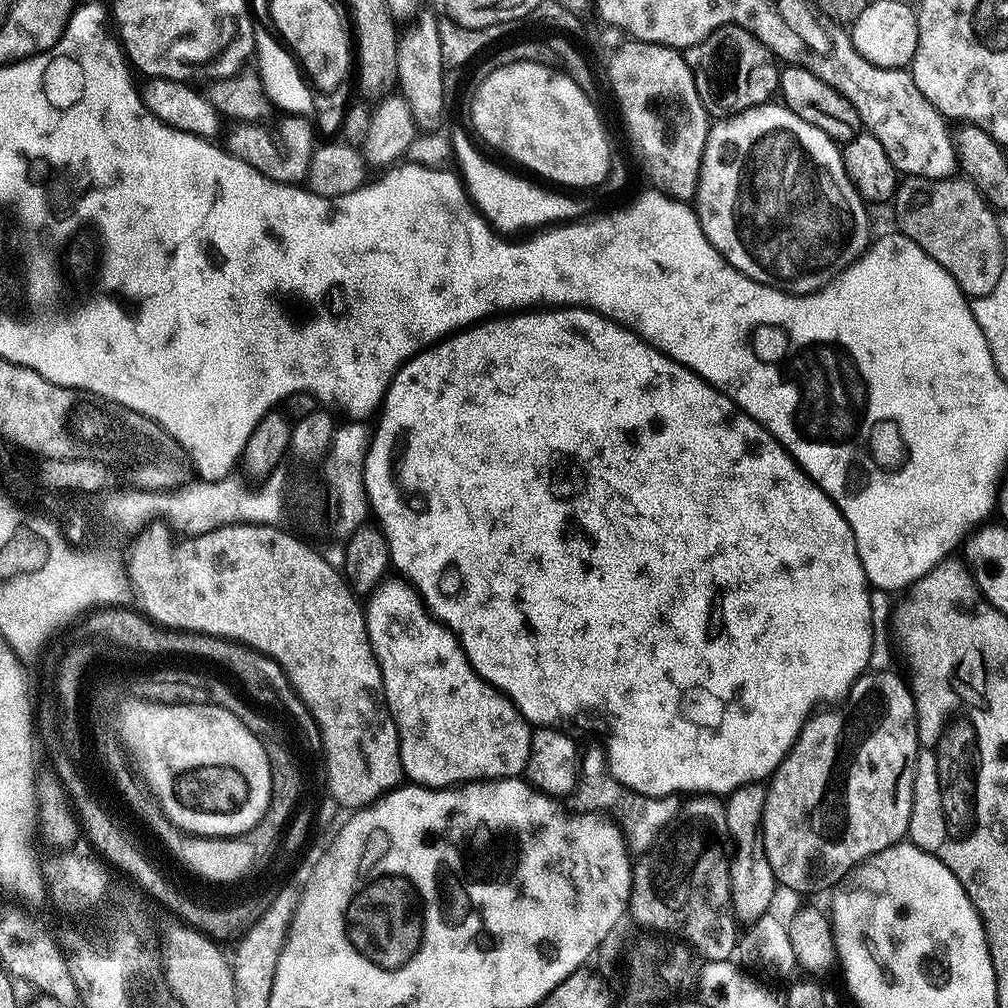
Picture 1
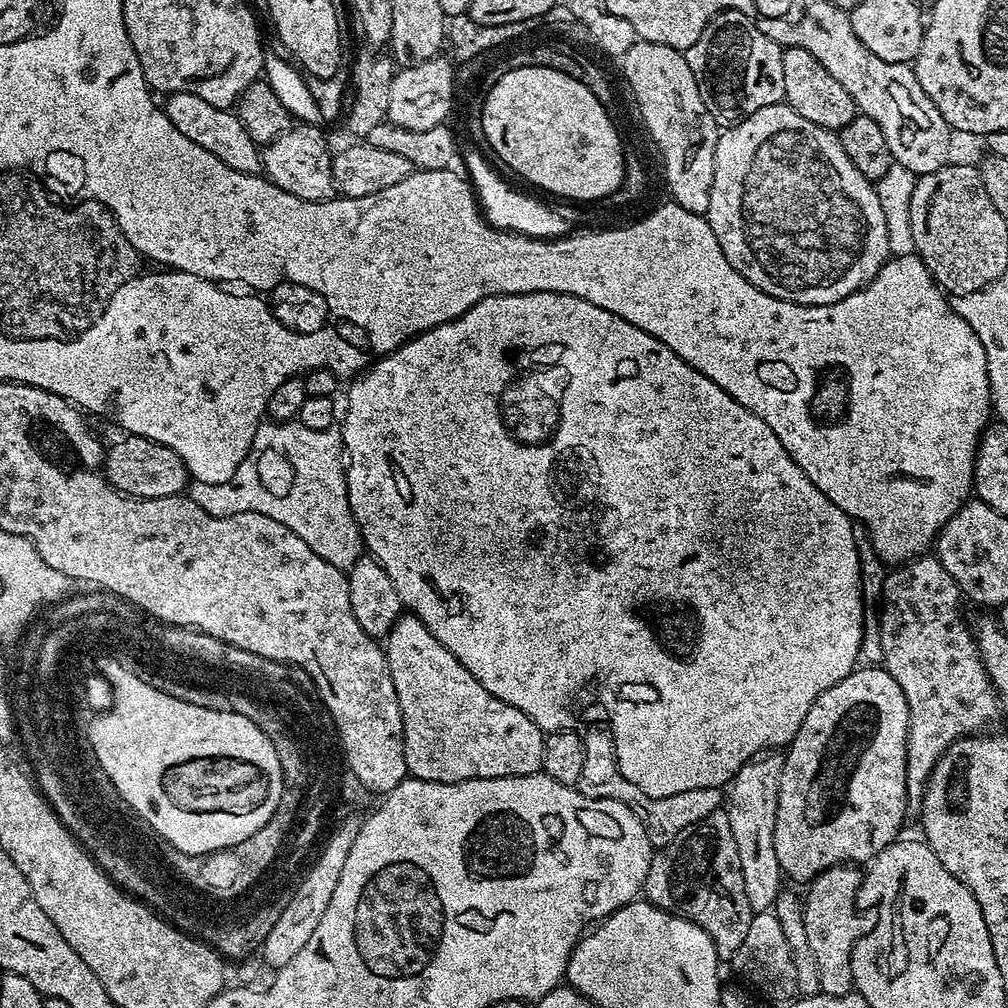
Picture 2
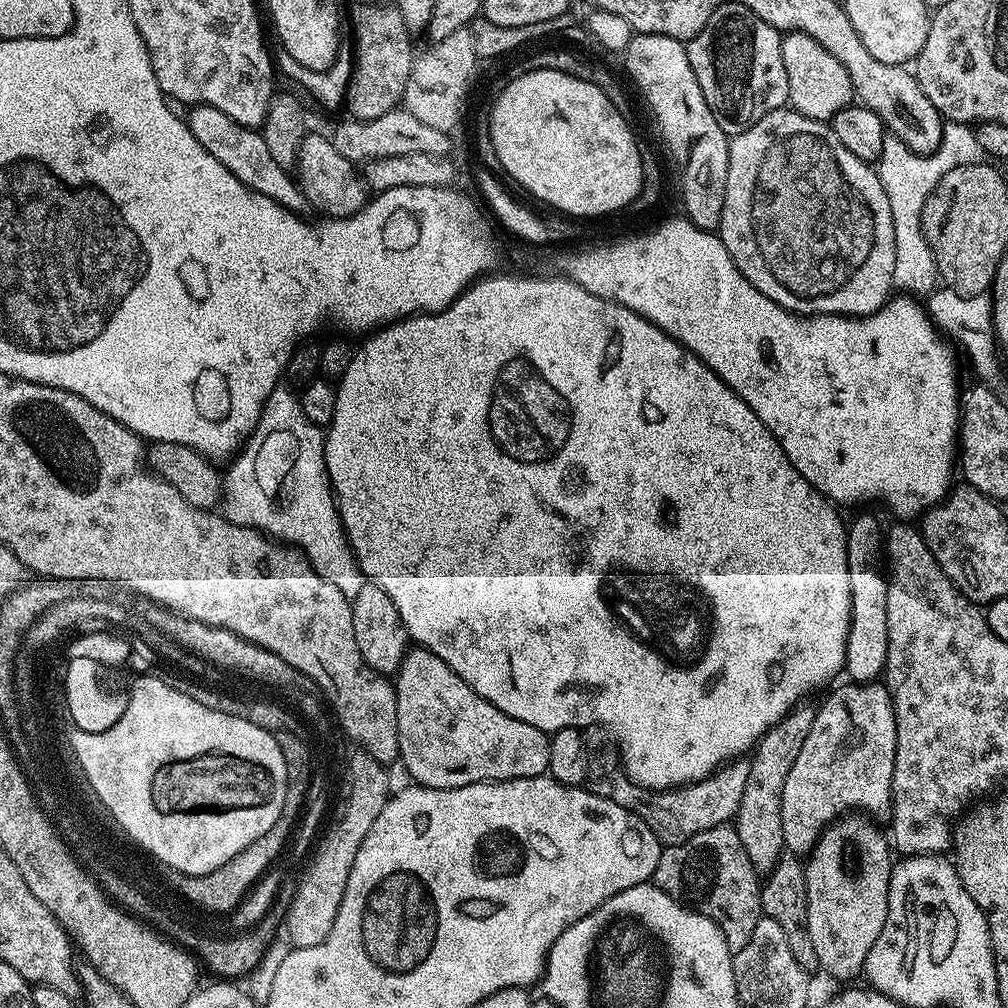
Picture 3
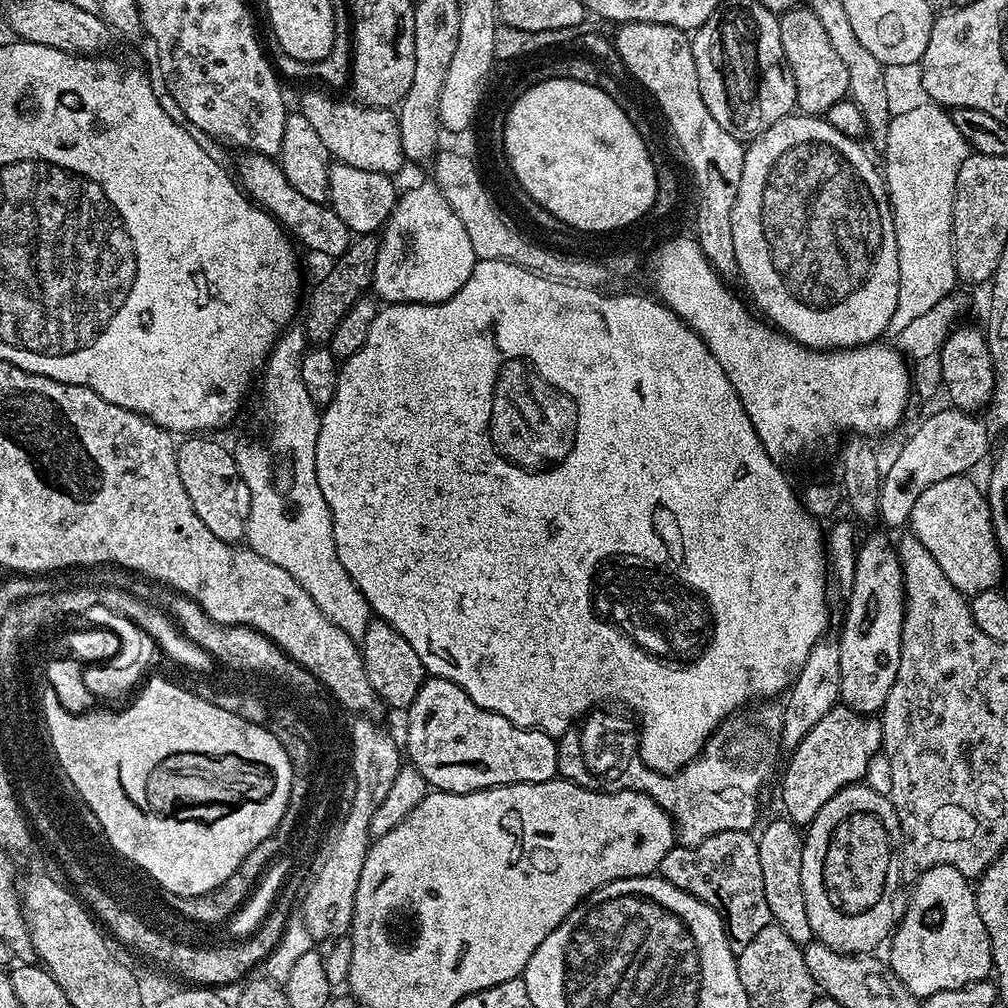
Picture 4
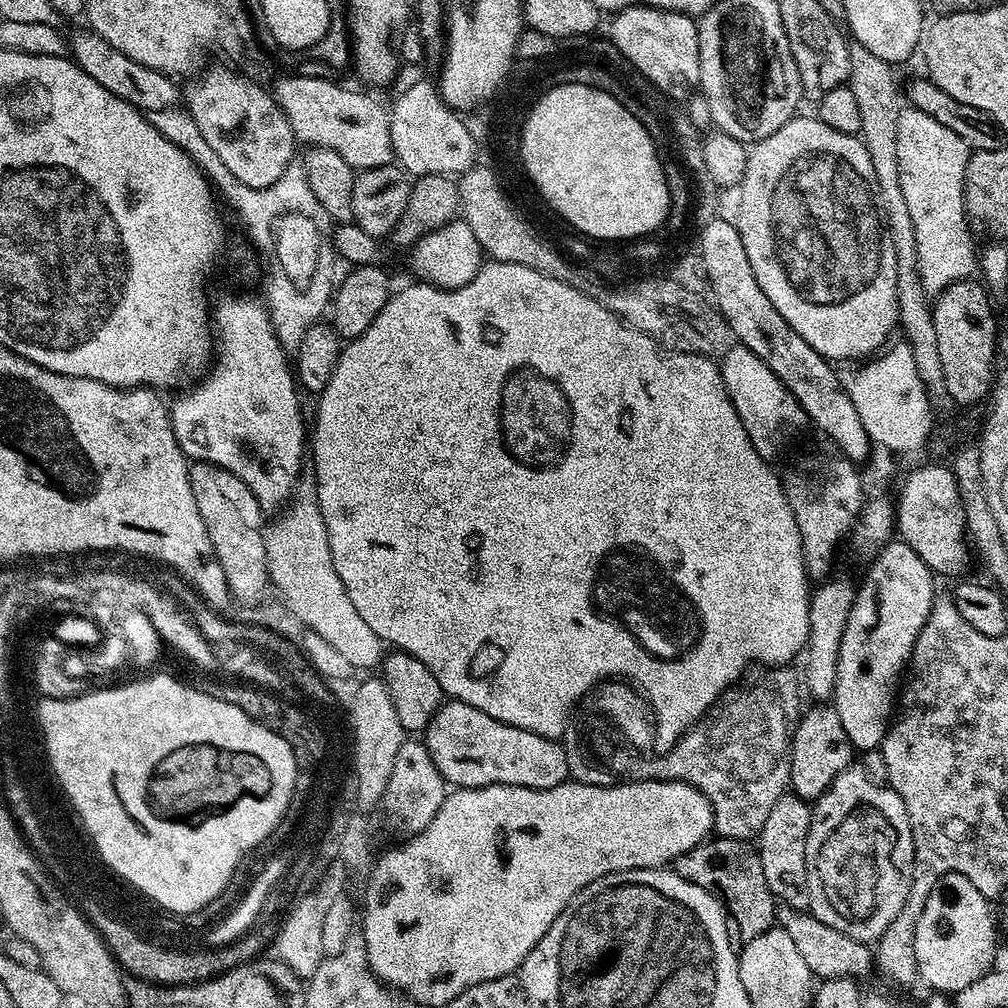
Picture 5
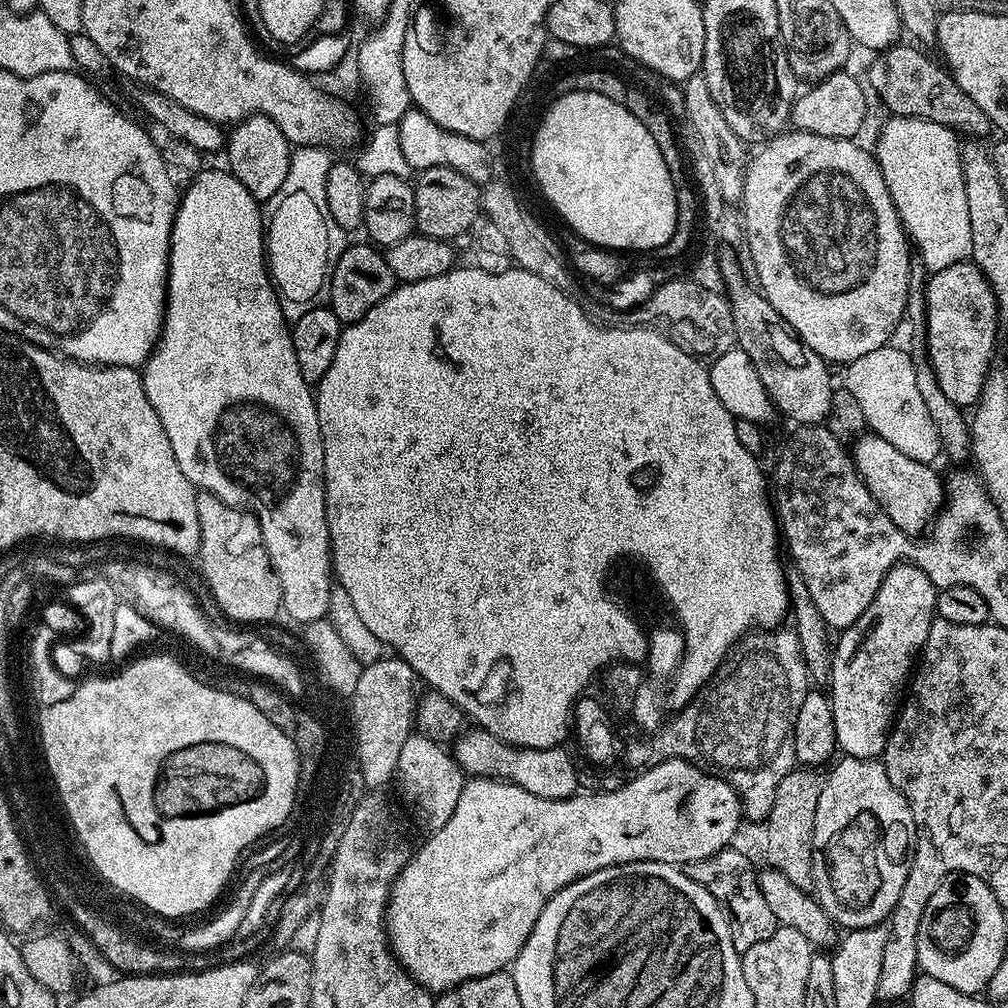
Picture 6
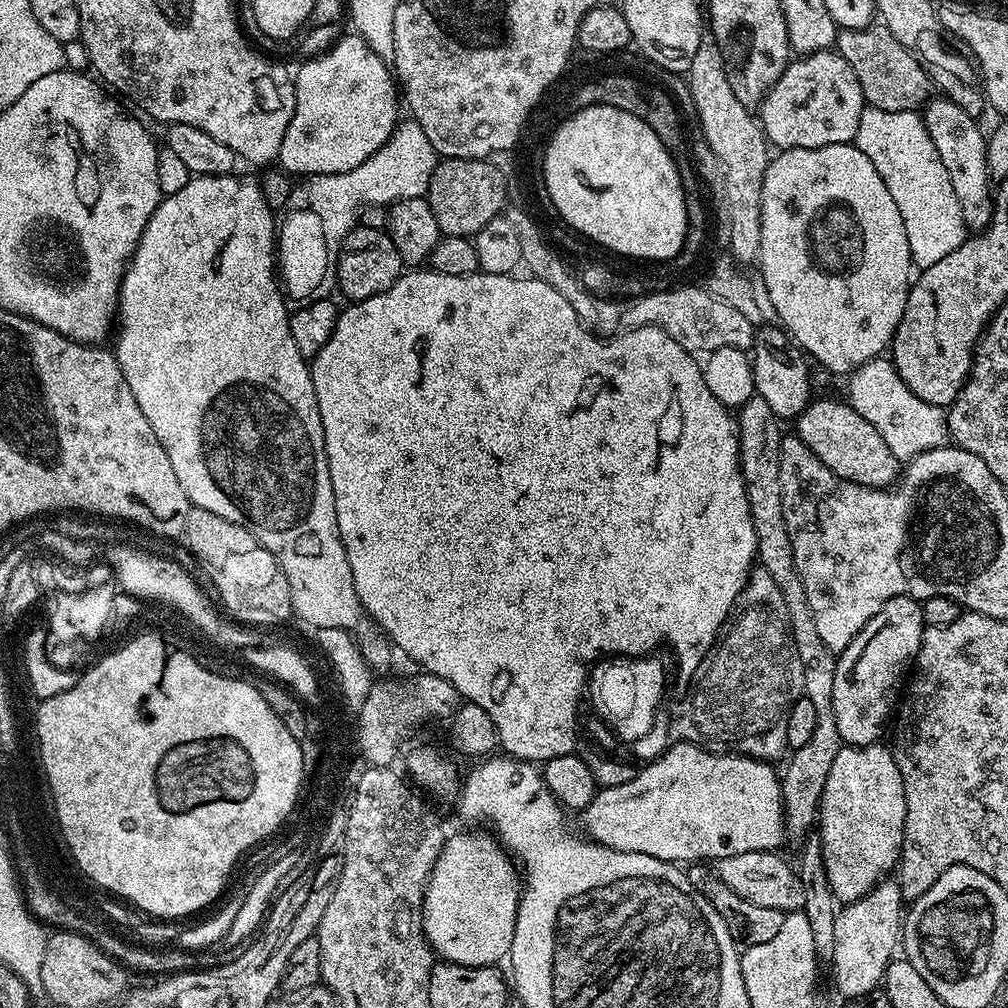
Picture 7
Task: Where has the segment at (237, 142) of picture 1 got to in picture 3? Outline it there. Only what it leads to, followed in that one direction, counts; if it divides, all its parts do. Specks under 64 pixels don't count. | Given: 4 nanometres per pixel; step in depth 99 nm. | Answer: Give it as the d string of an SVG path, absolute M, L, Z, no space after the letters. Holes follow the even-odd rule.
M308 134L305 135L300 147L300 153L294 165L294 172L309 205L313 209L317 208L318 211L324 212L320 214L325 217L339 218L361 212L370 199L370 192L365 181L352 168L355 168L353 161L347 160L332 145L331 139L327 135L312 136L312 134Z

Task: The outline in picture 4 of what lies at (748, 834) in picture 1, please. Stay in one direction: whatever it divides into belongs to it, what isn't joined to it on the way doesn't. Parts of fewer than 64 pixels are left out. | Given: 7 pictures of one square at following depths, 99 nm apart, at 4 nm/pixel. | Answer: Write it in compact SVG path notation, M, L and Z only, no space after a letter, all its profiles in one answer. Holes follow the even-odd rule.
M831 638L819 640L814 646L814 650L810 650L810 658L806 658L806 662L800 667L800 672L796 676L795 682L792 683L792 687L788 689L786 693L788 701L783 701L781 749L797 748L802 742L802 738L806 738L806 734L810 734L810 730L814 730L814 726L818 726L818 722L822 722L822 718L826 718L826 714L830 714L830 710L838 707L841 703L841 686L839 643Z

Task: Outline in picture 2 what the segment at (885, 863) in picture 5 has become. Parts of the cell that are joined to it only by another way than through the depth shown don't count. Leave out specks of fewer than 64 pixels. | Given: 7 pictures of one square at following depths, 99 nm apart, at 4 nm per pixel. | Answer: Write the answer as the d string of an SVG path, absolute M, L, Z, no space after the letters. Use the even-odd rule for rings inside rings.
M837 864L835 868L828 868L810 881L806 888L808 897L805 895L802 900L806 942L810 942L814 962L818 962L820 991L826 996L845 996L854 988L852 951L866 931L866 923L860 917L861 909L856 902L862 879L861 869L856 868L859 867L852 864Z

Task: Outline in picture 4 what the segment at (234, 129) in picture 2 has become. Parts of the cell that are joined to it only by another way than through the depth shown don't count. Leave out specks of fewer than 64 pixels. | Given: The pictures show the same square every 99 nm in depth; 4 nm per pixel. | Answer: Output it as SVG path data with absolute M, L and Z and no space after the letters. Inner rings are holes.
M245 151L244 156L236 164L235 179L247 197L266 212L270 213L297 241L301 240L312 252L320 256L337 258L348 249L354 236L349 232L346 222L334 214L334 210L327 203L310 202L310 198L298 194L294 186L282 174L279 163L271 156L259 156L256 152Z

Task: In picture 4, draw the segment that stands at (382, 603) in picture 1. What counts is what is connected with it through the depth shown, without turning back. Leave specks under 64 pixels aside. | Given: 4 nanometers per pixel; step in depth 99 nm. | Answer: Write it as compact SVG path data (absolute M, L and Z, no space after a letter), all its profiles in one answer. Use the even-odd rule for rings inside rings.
M428 676L414 702L406 710L408 733L402 739L409 765L420 772L428 786L437 792L481 792L484 788L498 788L502 784L537 784L557 779L558 750L556 740L536 728L523 728L502 714L494 714L478 706L459 688L441 676Z

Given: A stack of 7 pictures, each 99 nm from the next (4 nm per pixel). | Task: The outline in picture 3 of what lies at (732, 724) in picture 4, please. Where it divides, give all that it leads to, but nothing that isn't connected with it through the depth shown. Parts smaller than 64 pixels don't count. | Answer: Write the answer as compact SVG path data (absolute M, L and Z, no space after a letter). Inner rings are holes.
M608 756L595 757L594 768L600 772L604 772L600 776L599 795L607 796L608 799L618 802L618 806L622 806L626 810L630 810L634 815L640 816L648 825L650 830L654 830L654 834L660 839L661 845L681 844L686 842L694 834L698 834L702 830L710 830L719 824L726 824L736 819L736 811L742 802L742 790L746 788L746 777L750 774L750 763L747 759L737 758L728 761L727 764L720 765L712 775L707 776L705 780L699 780L693 784L681 784L678 788L670 788L667 790L653 790L651 788L643 788L642 785L636 784L629 778L615 780L610 773L618 768L617 761L611 760Z

